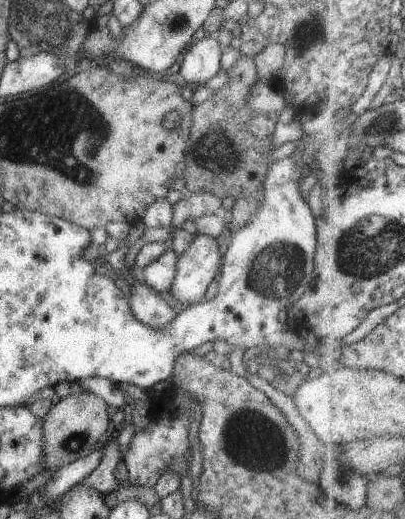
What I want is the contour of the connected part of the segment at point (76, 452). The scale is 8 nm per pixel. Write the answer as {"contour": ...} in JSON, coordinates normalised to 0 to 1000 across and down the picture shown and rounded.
{"contour":[[[188,757],[126,778],[104,805],[101,834],[106,836],[106,892],[111,902],[133,904],[202,882],[237,863],[252,836],[267,829],[262,776],[230,757]]]}

